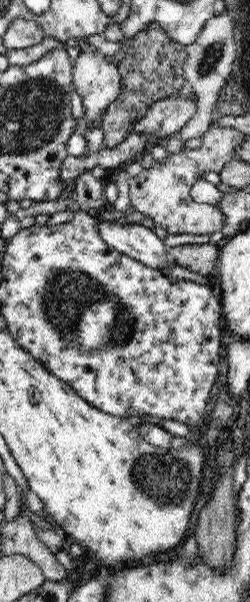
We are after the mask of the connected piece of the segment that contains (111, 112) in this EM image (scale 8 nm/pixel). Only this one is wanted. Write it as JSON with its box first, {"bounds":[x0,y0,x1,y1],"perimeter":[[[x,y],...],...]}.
{"bounds":[99,23,188,148],"perimeter":[[[158,23],[148,24],[146,31],[140,31],[134,37],[126,56],[118,63],[121,79],[118,98],[107,106],[99,121],[108,148],[120,145],[132,134],[132,125],[140,121],[150,107],[166,97],[178,96],[188,88],[183,74],[185,52],[185,47],[171,41]]]}

